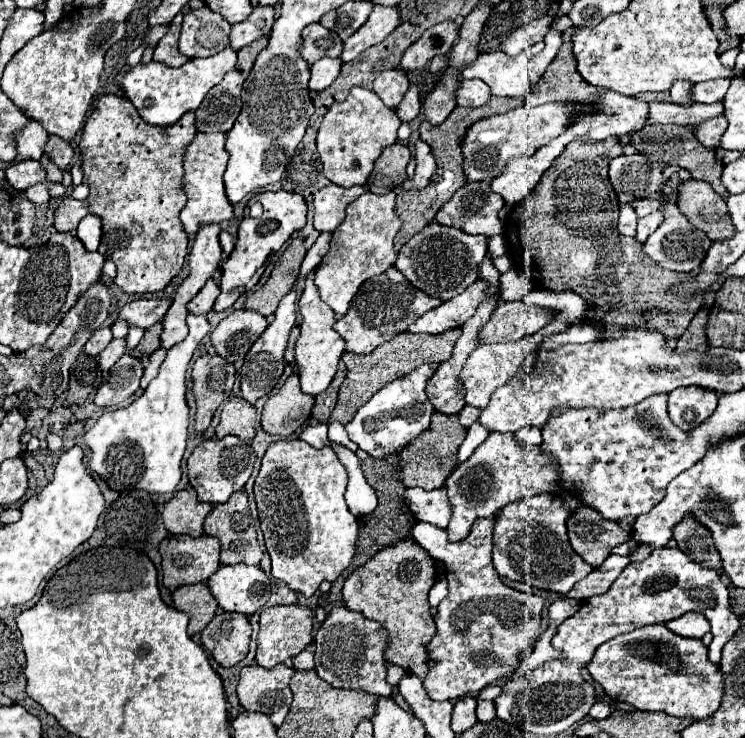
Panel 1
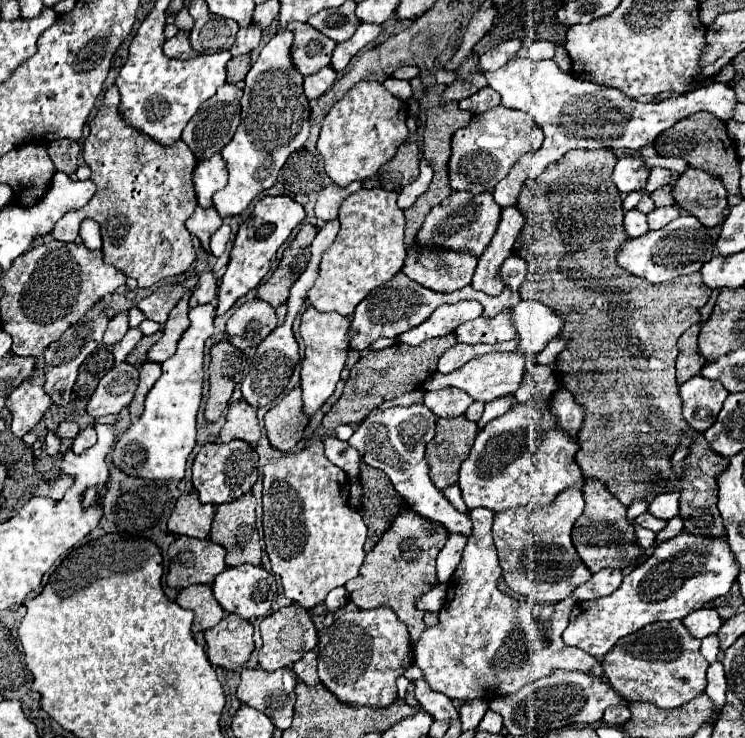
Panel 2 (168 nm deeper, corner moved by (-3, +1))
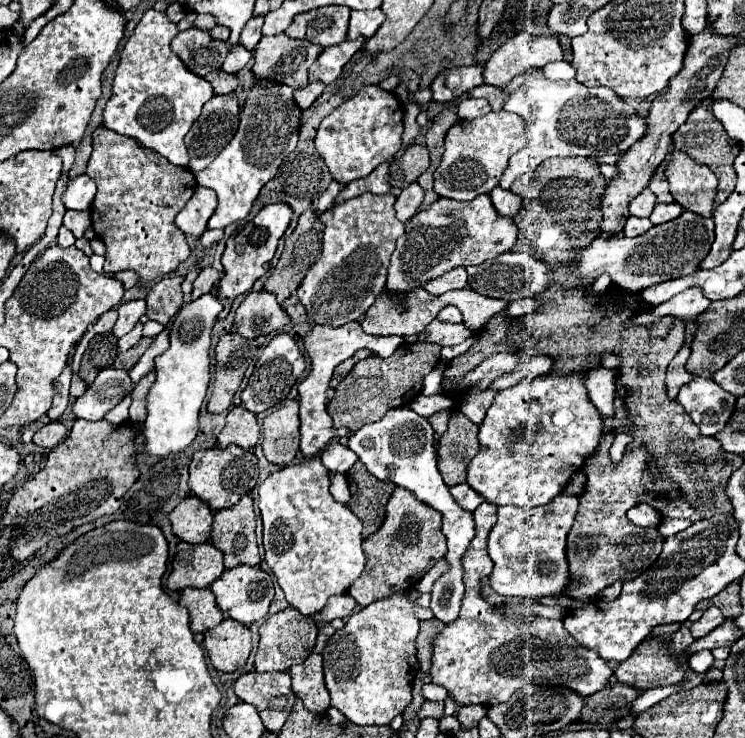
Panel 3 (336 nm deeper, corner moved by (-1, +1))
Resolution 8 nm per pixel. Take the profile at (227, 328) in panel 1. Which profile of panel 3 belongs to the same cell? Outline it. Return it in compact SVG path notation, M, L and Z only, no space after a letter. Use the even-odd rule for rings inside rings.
M265 290L249 292L235 314L235 332L243 338L259 338L283 328L287 322L289 316L273 294Z

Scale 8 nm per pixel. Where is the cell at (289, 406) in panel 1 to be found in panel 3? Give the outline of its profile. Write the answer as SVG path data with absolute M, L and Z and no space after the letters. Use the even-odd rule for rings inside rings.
M285 400L281 408L273 410L271 414L265 416L263 420L263 452L269 462L285 466L293 462L297 450L299 450L299 402L297 400Z

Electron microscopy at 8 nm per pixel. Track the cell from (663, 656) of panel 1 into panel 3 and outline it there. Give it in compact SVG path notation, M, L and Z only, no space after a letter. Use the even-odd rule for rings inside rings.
M681 626L677 632L673 632L667 642L661 642L659 638L649 636L633 650L631 658L619 662L619 666L615 668L615 678L617 678L617 682L633 686L637 690L679 686L679 684L683 684L687 674L693 672L691 666L689 666L689 656L687 656L687 650L693 642L695 640L689 634L689 628L685 628L685 626Z

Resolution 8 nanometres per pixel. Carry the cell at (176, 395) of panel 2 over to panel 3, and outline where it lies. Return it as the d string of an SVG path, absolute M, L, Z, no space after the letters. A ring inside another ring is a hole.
M203 294L201 298L187 302L173 318L171 346L165 354L155 358L157 380L147 394L147 420L143 424L147 456L169 458L185 452L185 448L191 446L191 442L195 440L199 430L197 422L199 408L201 402L205 400L207 384L211 378L209 374L211 330L221 310L223 306L215 296Z

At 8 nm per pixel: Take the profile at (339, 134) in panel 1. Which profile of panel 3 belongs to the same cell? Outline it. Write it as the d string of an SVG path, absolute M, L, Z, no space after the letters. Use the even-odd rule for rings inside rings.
M363 86L353 98L335 108L323 118L315 148L323 156L333 180L347 186L353 180L369 176L379 164L389 162L401 150L405 106L393 92L385 92L381 86Z

